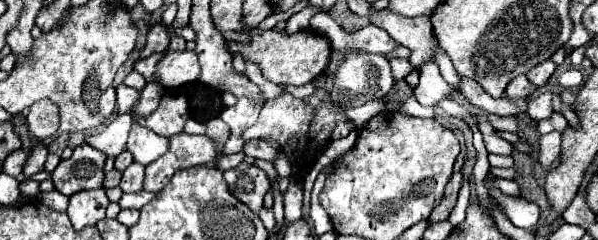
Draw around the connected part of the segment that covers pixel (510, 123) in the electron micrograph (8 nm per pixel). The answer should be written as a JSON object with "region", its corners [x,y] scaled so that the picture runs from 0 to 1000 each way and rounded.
{"region":[[[804,463],[808,488],[814,488],[821,504],[821,521],[828,538],[841,538],[841,546],[855,546],[855,554],[868,554],[868,496],[865,488],[824,488],[811,463]]]}

